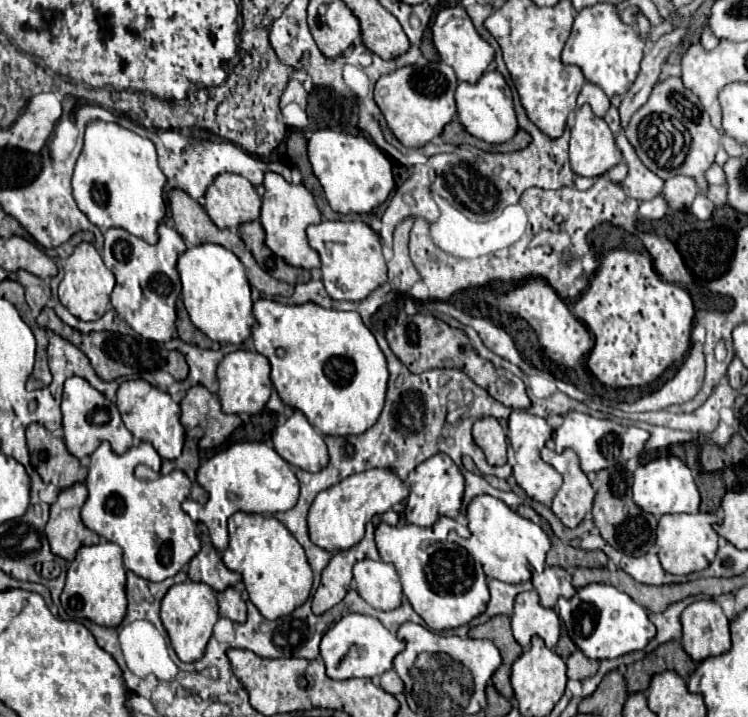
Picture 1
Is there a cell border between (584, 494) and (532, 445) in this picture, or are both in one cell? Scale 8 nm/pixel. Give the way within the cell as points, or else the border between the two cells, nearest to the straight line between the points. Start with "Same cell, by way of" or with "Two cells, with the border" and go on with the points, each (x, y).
Two cells, with the border (548, 445), (542, 449), (542, 459), (548, 465), (552, 465), (563, 477), (563, 485), (558, 489), (551, 508)

